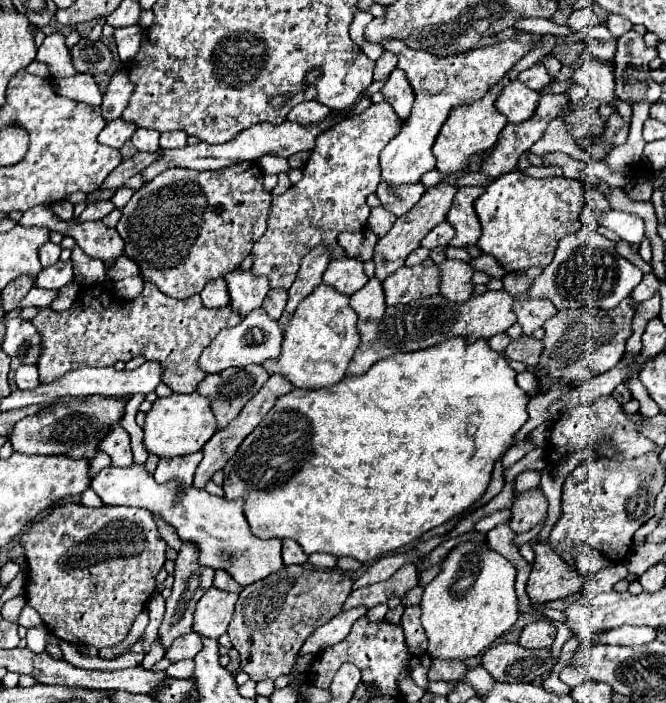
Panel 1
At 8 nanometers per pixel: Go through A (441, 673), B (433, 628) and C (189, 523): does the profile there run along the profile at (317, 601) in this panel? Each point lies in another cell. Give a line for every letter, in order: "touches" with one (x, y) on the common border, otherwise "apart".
A: apart
B: apart
C: touches (264, 577)

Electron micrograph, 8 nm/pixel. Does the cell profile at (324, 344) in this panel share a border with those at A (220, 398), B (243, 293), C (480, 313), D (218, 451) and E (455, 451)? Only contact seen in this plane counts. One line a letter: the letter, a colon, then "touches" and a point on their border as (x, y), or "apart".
A: touches (265, 370)
B: apart
C: touches (357, 346)
D: touches (284, 377)
E: touches (321, 388)

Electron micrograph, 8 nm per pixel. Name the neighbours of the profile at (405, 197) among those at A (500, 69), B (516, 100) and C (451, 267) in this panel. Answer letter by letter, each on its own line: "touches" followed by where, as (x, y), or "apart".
A: touches (399, 185)
B: apart
C: apart

